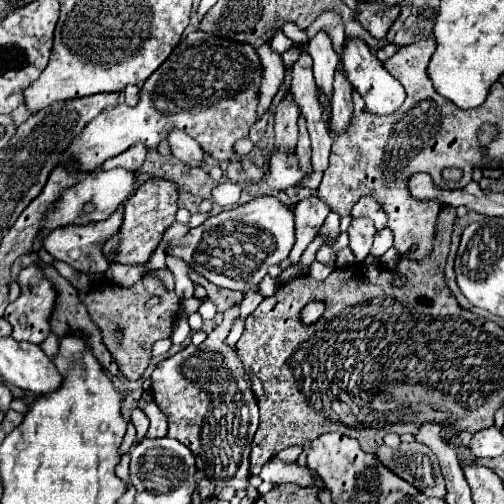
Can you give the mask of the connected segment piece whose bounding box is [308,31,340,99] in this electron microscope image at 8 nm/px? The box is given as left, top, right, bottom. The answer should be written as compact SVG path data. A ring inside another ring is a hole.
M320 31L314 37L310 37L308 53L314 61L314 81L330 99L332 97L332 81L334 81L336 67L340 63L340 55L334 51L332 39L328 37L326 31Z

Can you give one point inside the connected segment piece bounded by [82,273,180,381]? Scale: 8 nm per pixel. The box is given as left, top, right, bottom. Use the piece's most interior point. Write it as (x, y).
(112, 307)

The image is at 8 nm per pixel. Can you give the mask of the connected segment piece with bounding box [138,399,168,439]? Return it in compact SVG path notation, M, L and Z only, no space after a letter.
M140 399L138 401L138 407L146 413L146 417L150 419L150 429L146 433L146 437L154 439L154 437L166 437L166 429L168 429L168 423L166 423L166 415L162 411L158 411L156 403L154 401L144 401Z

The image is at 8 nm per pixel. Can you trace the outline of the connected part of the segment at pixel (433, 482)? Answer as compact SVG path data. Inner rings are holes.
M402 443L398 449L380 445L374 451L374 457L400 479L406 479L410 485L414 485L426 497L444 499L446 487L444 477L440 475L440 465L436 461L436 455L422 443Z

